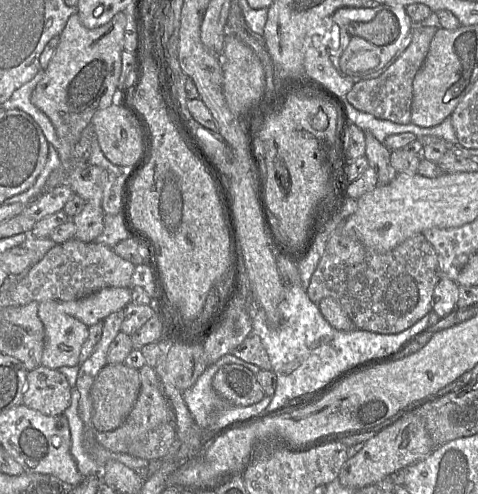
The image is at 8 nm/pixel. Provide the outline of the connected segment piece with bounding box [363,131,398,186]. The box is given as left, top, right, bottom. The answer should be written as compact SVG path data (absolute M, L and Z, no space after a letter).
M363 131L365 135L365 156L377 175L378 186L384 186L392 182L398 173L390 161L391 150L369 131Z

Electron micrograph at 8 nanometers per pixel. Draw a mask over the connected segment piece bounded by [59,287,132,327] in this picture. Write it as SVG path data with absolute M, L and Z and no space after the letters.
M108 287L73 301L59 302L60 309L90 327L131 302L130 288Z

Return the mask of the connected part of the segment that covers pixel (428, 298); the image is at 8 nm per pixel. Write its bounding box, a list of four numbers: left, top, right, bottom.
[307,218,439,334]

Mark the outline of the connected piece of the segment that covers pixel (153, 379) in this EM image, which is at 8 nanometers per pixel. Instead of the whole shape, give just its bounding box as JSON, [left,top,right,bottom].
[95,365,173,453]

